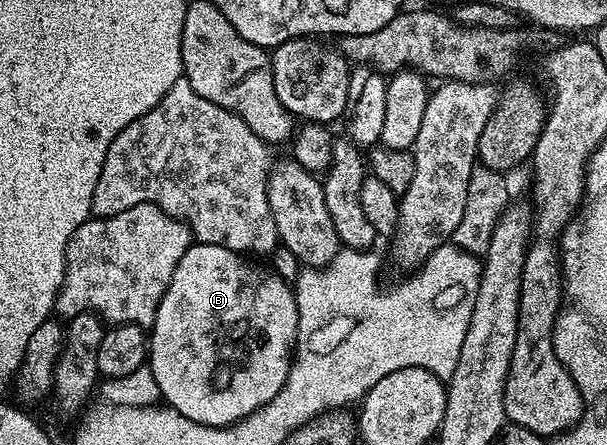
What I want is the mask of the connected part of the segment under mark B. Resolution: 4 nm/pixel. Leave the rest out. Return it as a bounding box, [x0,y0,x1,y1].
[149,243,297,429]

